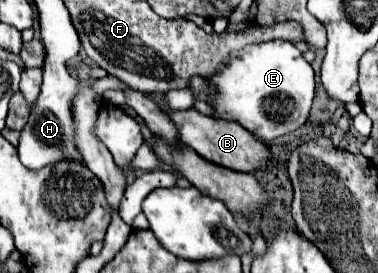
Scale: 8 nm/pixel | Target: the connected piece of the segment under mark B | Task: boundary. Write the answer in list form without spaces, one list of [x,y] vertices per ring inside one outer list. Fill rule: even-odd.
[[[151,93],[151,99],[161,107],[163,113],[169,115],[169,119],[175,123],[181,141],[195,149],[201,157],[205,157],[207,161],[213,161],[221,167],[233,169],[233,171],[255,171],[255,169],[263,169],[265,163],[269,163],[271,155],[269,149],[265,145],[261,145],[249,131],[245,131],[239,123],[231,123],[225,119],[213,119],[213,117],[205,117],[201,115],[197,109],[185,109],[185,111],[175,111],[171,107],[167,107],[167,101],[163,99],[161,93]]]

